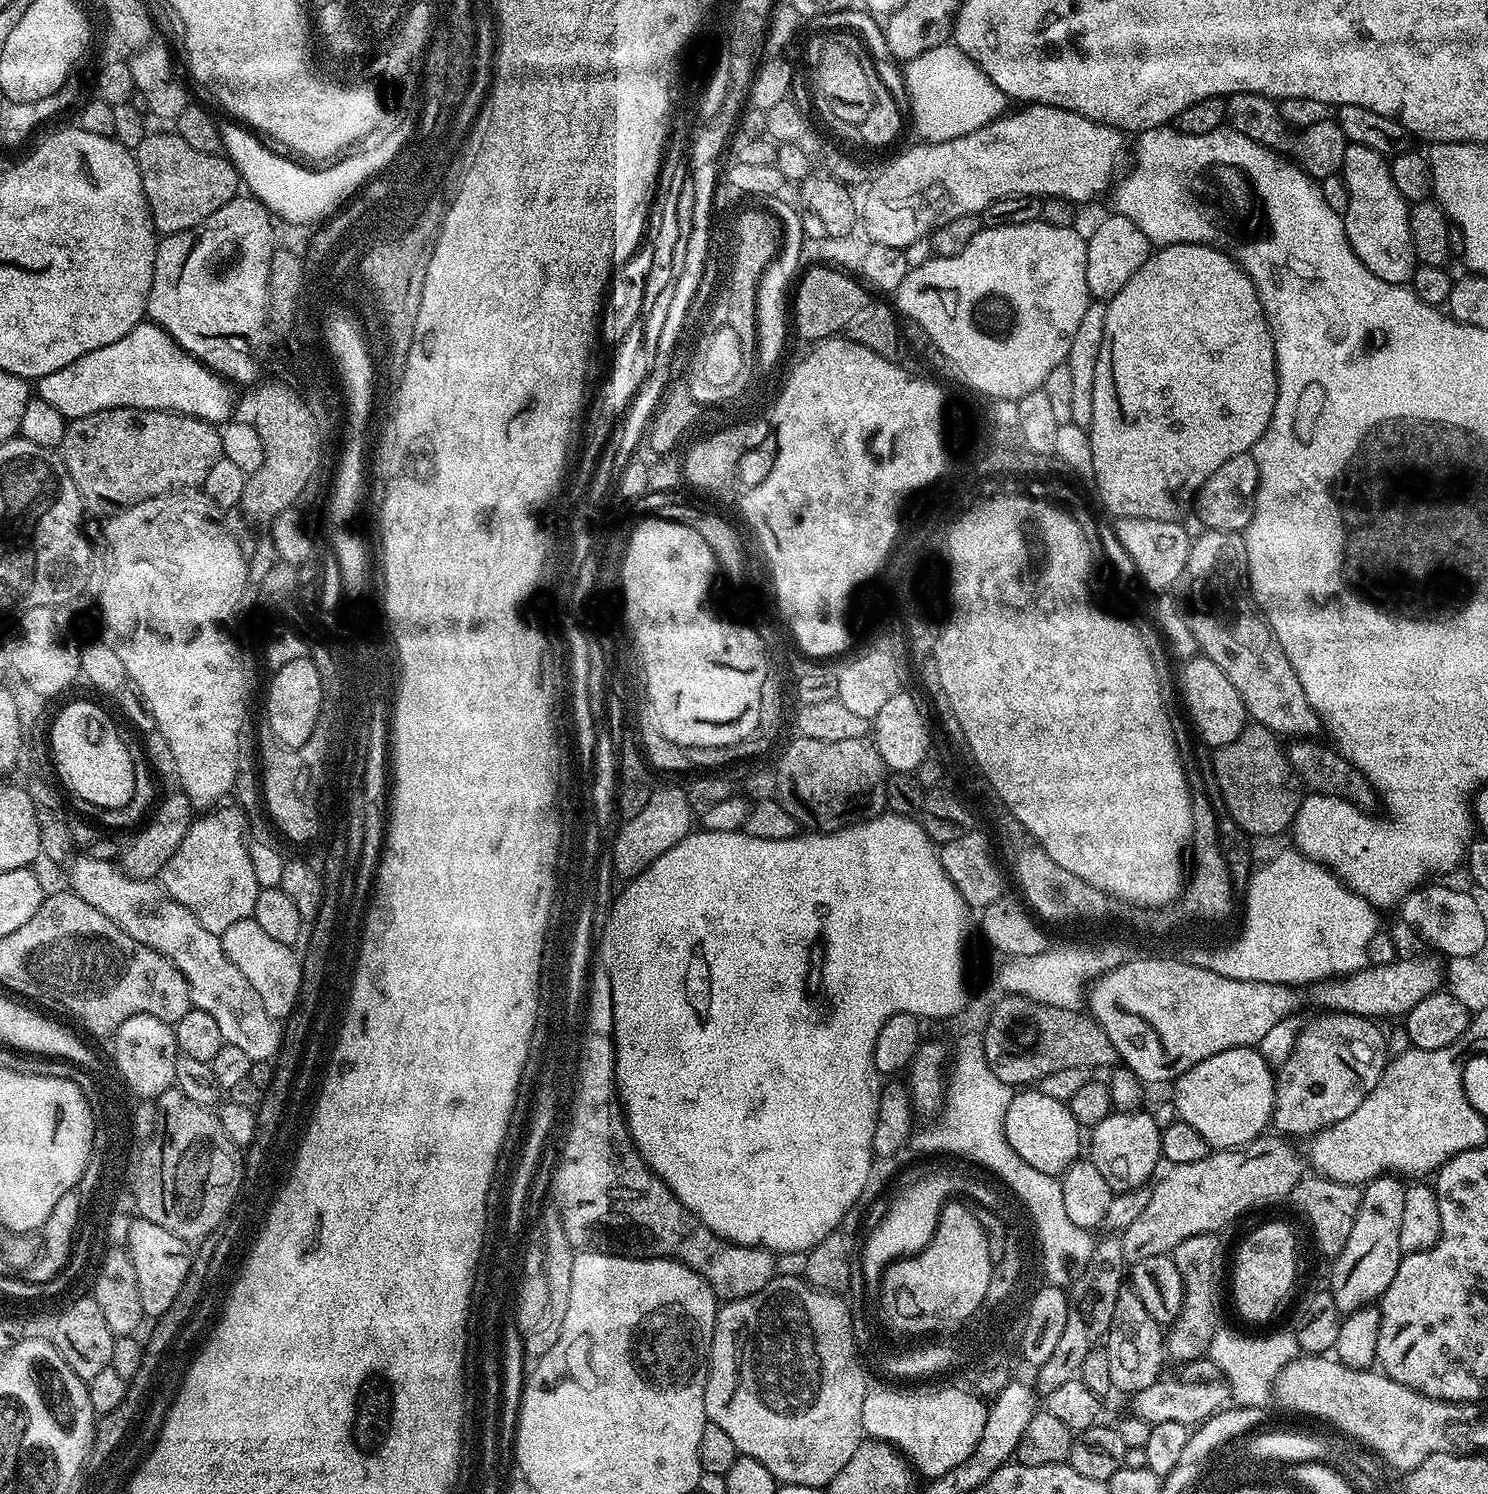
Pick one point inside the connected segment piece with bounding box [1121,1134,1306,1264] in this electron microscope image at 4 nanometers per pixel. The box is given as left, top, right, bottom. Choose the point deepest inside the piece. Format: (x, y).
(1193, 1199)

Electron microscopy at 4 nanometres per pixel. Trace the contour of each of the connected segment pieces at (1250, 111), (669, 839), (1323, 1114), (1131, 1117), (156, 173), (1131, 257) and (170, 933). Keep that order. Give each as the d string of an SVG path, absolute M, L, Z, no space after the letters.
M1235 92L1232 96L1227 97L1226 120L1231 131L1246 134L1246 138L1264 144L1273 150L1283 149L1282 146L1285 144L1289 152L1287 155L1305 174L1317 182L1339 173L1344 161L1344 151L1348 148L1349 143L1345 140L1340 125L1336 123L1335 119L1329 118L1313 124L1304 124L1301 132L1288 136L1283 122L1280 121L1281 113L1279 111L1276 113L1272 108L1264 108L1264 104L1266 105L1265 97L1255 96L1249 92Z
M660 788L657 792L653 791L642 811L621 823L620 833L612 844L612 864L617 874L631 878L639 872L645 872L654 861L662 858L662 854L666 854L666 850L682 842L682 838L693 831L692 816L694 809L684 788Z
M1332 1010L1328 1014L1299 1029L1292 1053L1275 1073L1276 1104L1272 1107L1271 1123L1285 1137L1308 1138L1327 1125L1350 1118L1384 1072L1386 1055L1384 1036L1376 1025L1379 1023L1349 1012Z
M1148 1110L1113 1111L1112 1115L1102 1118L1102 1122L1091 1125L1092 1153L1090 1153L1090 1159L1094 1166L1098 1166L1098 1174L1106 1178L1113 1193L1143 1188L1153 1179L1152 1171L1155 1170L1156 1163L1161 1163L1162 1160L1160 1155L1161 1131L1162 1129L1155 1124L1151 1111Z
M160 132L145 136L144 141L134 150L136 165L142 178L142 190L144 197L148 199L148 209L152 215L152 225L156 227L157 233L171 234L180 232L183 228L193 228L198 226L214 210L218 210L226 202L235 200L242 188L242 181L236 168L223 155L214 152L203 152L194 150L187 142L182 142L182 138L175 134Z
M1111 215L1086 236L1086 286L1089 297L1100 302L1107 302L1114 294L1118 294L1118 290L1122 290L1122 286L1126 286L1126 282L1138 274L1142 262L1146 262L1146 258L1154 251L1152 241L1142 234L1142 230L1138 230L1138 226L1134 226L1134 222L1130 222L1130 218Z
M78 856L71 861L71 891L90 902L90 906L102 910L102 914L130 934L130 938L166 957L186 978L192 1007L206 1010L206 1014L214 1017L225 1044L238 1046L253 1062L275 1061L284 1043L281 1021L262 1006L262 998L258 998L258 990L246 982L246 974L226 958L219 935L206 930L192 911L172 899L155 879L134 880L123 867L116 865L115 868L108 860Z

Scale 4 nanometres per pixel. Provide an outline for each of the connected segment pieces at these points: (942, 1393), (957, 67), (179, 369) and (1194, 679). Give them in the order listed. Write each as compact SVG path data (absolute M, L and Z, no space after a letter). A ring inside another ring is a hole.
M873 1387L862 1402L862 1426L871 1439L884 1440L899 1450L924 1478L946 1474L961 1464L974 1450L973 1441L982 1435L982 1426L988 1417L988 1408L976 1396L968 1392L956 1392L952 1388L940 1388L937 1392L899 1392L896 1388Z
M955 43L937 44L907 61L903 74L908 88L907 103L912 104L912 120L925 141L953 140L1005 115L1004 92L998 90L968 53L957 48Z
M151 322L136 324L118 342L90 350L90 354L82 354L70 366L41 376L38 387L39 399L50 402L68 422L111 408L145 408L181 412L220 426L229 413L225 377L191 356L166 329Z
M1197 654L1183 661L1184 669L1180 672L1180 692L1184 695L1184 704L1192 715L1191 727L1209 744L1209 749L1221 748L1226 742L1234 742L1246 723L1244 703L1230 686L1230 678L1218 670L1213 660L1203 654Z

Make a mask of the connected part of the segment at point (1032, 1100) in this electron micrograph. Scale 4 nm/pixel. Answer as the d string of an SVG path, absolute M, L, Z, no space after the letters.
M1020 1090L1013 1095L1004 1119L1004 1137L1010 1146L1034 1170L1059 1177L1076 1163L1080 1152L1082 1125L1077 1122L1071 1107L1058 1098L1050 1098L1038 1090Z

